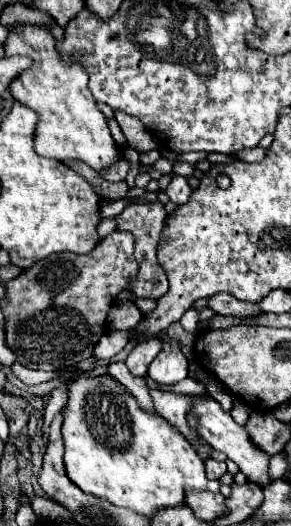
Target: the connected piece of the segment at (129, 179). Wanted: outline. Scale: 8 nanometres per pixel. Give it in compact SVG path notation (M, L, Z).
M126 147L123 151L124 158L128 160L130 163L130 170L125 178L126 183L128 184L129 188L135 187L135 179L139 174L139 153L136 152L133 148Z

